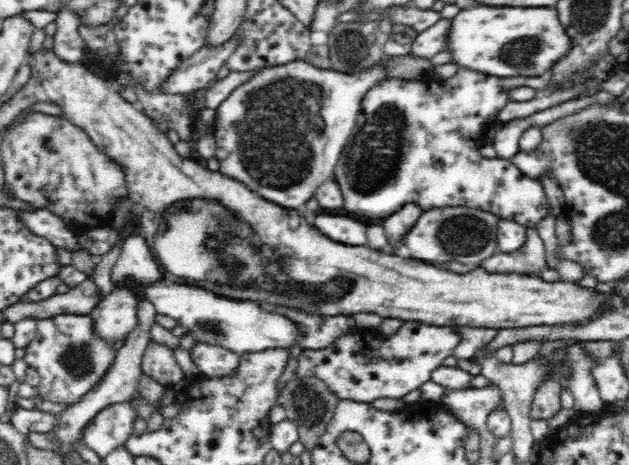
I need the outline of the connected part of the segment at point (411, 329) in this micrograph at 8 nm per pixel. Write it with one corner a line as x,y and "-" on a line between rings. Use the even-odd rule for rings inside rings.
402,321
400,328
388,336
388,338
368,338
372,334
360,332
360,350
356,350
356,336
342,336
333,340
328,348
320,350
304,349
297,357
298,367
294,374
298,377
316,376
326,385
330,391
336,392
344,400
370,403
377,398
402,399
408,392
416,390
428,380
431,380
431,372
438,368
449,356
454,355
456,345
461,336
454,327
448,325
433,325
424,321

